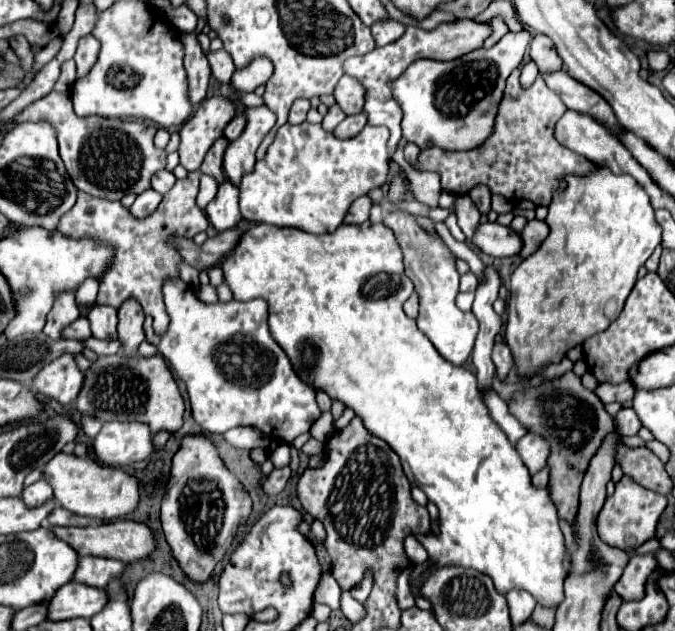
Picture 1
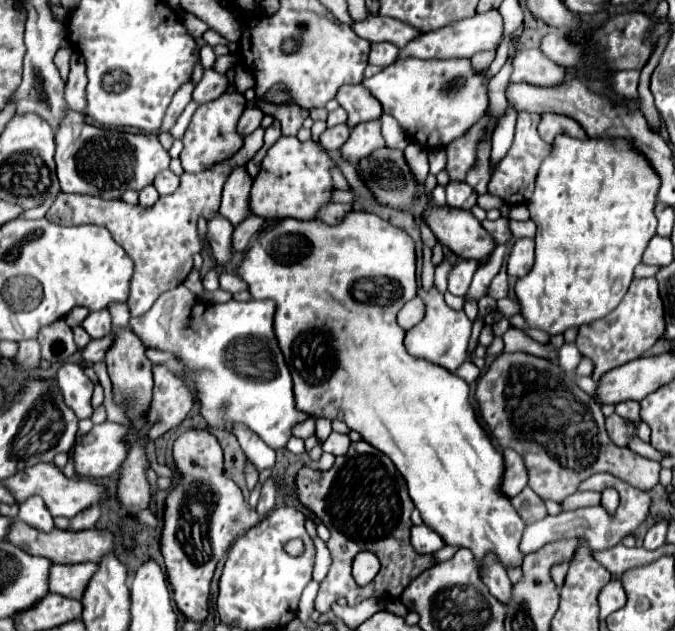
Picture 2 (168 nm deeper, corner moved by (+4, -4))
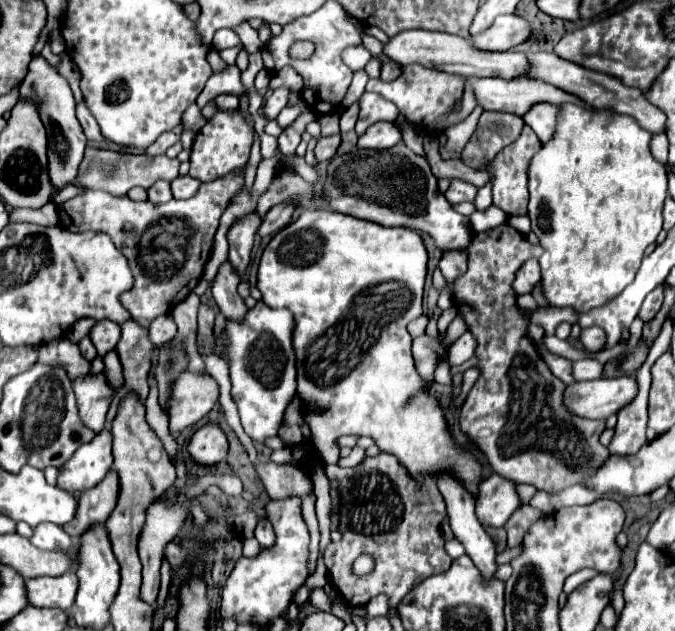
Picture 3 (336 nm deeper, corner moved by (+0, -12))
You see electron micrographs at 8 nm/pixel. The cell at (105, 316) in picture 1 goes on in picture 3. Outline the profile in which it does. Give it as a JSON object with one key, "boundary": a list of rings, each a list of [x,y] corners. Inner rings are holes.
{"boundary":[[[99,320],[91,332],[89,332],[89,338],[91,342],[95,344],[97,348],[97,354],[99,356],[105,356],[109,350],[115,348],[115,344],[119,342],[119,334],[121,334],[121,328],[119,324],[111,322],[111,320]]]}

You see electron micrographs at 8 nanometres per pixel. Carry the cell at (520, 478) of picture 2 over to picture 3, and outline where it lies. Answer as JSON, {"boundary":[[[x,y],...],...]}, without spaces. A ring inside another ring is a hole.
{"boundary":[[[491,474],[479,486],[479,500],[475,502],[477,518],[483,526],[501,528],[505,520],[521,506],[517,484],[499,476]]]}

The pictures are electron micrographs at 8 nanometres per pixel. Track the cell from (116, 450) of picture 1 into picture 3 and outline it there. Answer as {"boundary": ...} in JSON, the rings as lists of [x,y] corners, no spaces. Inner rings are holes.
{"boundary":[[[105,428],[91,442],[77,448],[75,456],[59,468],[57,486],[67,492],[83,492],[97,486],[113,470],[113,434]]]}

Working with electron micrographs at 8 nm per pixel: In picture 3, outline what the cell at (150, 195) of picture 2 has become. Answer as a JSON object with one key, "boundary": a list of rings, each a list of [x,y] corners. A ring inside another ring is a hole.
{"boundary":[[[163,180],[155,182],[155,186],[151,186],[147,190],[147,194],[149,194],[149,200],[153,204],[163,204],[163,202],[169,202],[173,198],[171,196],[171,188],[169,188],[169,182],[163,182]]]}

